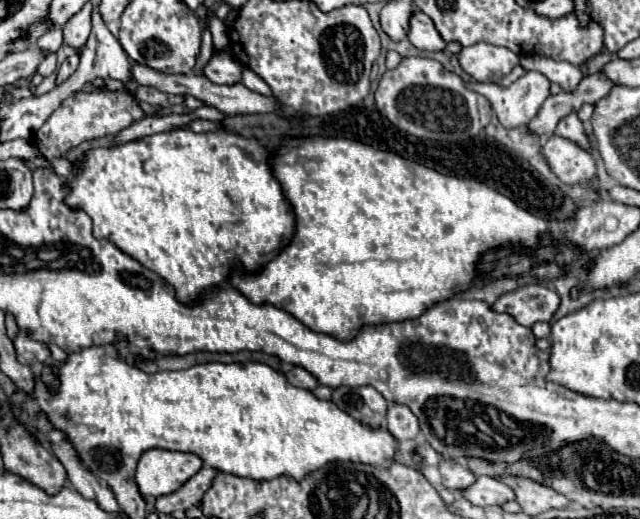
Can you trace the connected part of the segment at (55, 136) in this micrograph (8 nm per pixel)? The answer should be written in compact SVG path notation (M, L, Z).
M81 93L67 97L43 123L43 127L35 133L35 143L47 143L47 157L61 157L71 147L77 147L79 143L87 139L97 139L103 135L119 133L121 129L129 127L133 121L139 121L145 117L141 107L137 105L135 97L129 93Z

